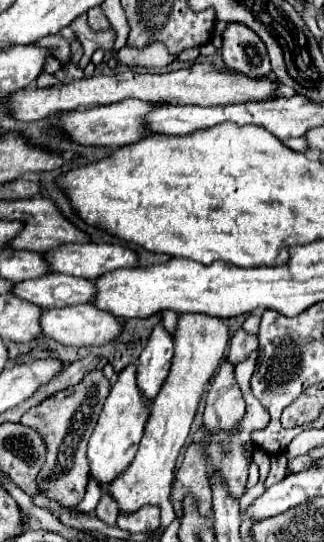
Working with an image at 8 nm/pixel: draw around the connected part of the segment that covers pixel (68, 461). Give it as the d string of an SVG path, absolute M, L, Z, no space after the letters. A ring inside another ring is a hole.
M102 369L86 373L86 377L64 391L54 393L52 397L44 399L36 407L28 409L20 423L38 431L38 435L46 443L46 463L38 471L36 485L40 495L58 501L62 507L74 509L86 491L88 483L88 459L86 459L86 445L102 411L102 405L110 393L110 381L104 377Z

